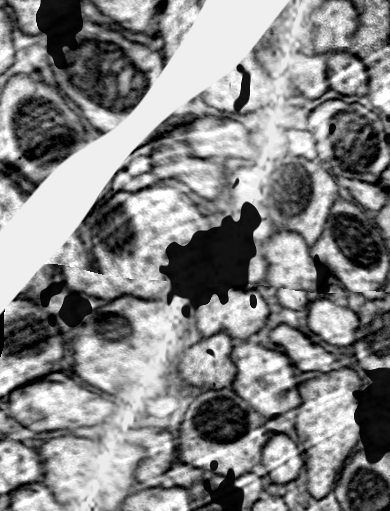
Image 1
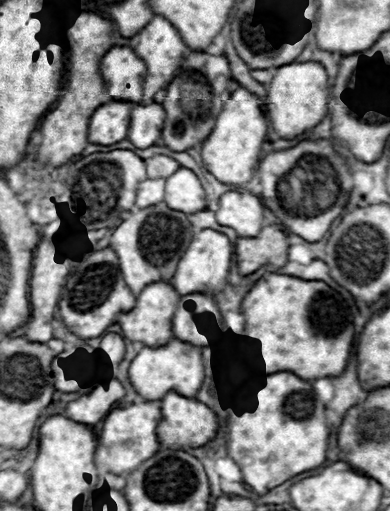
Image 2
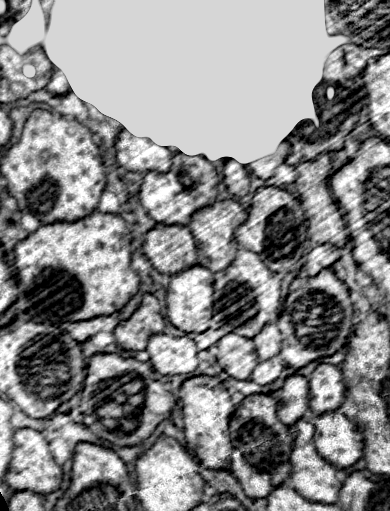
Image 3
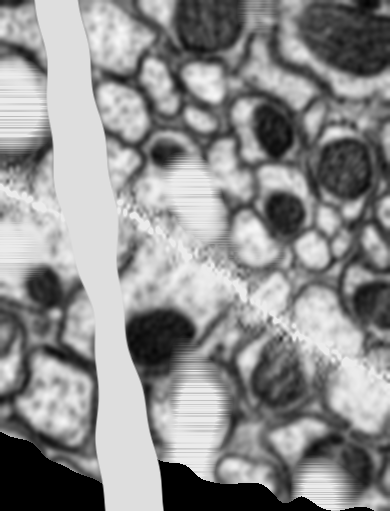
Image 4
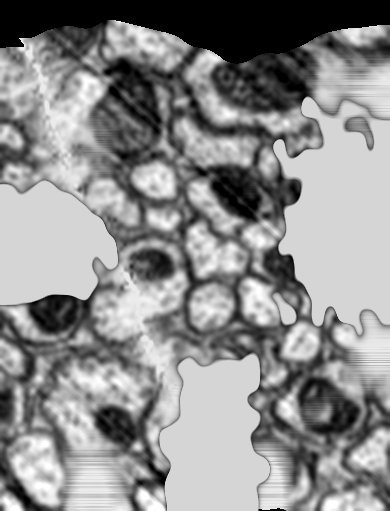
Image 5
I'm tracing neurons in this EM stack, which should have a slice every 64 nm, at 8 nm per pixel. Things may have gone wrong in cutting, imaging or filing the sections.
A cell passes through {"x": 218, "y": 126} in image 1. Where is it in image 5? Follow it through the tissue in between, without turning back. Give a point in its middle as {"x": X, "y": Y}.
{"x": 302, "y": 344}

